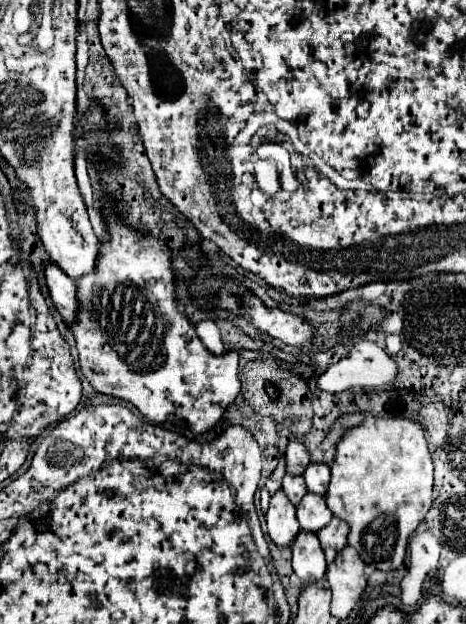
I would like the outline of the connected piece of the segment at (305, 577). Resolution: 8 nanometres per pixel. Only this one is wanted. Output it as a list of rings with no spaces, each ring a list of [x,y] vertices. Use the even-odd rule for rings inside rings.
[[[300,530],[300,534],[296,536],[292,546],[292,568],[304,584],[324,578],[326,558],[314,532]]]

